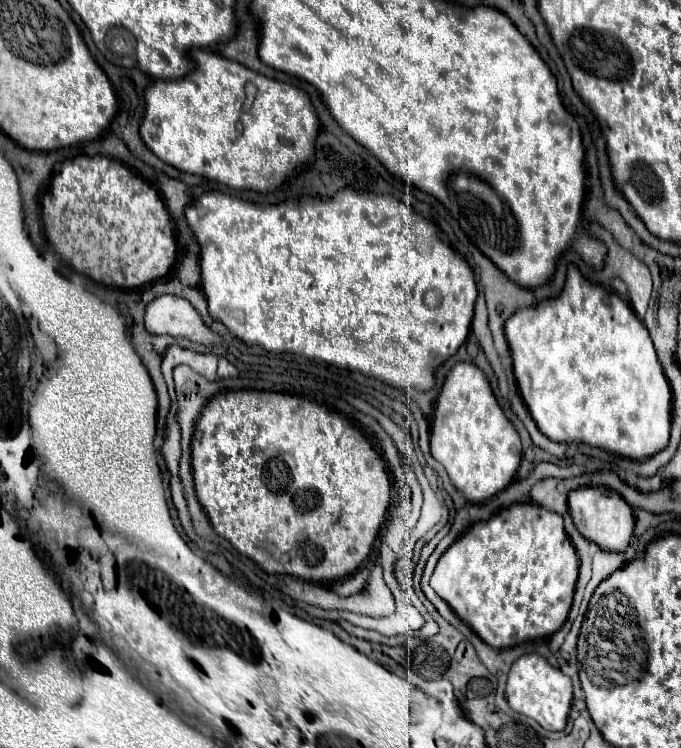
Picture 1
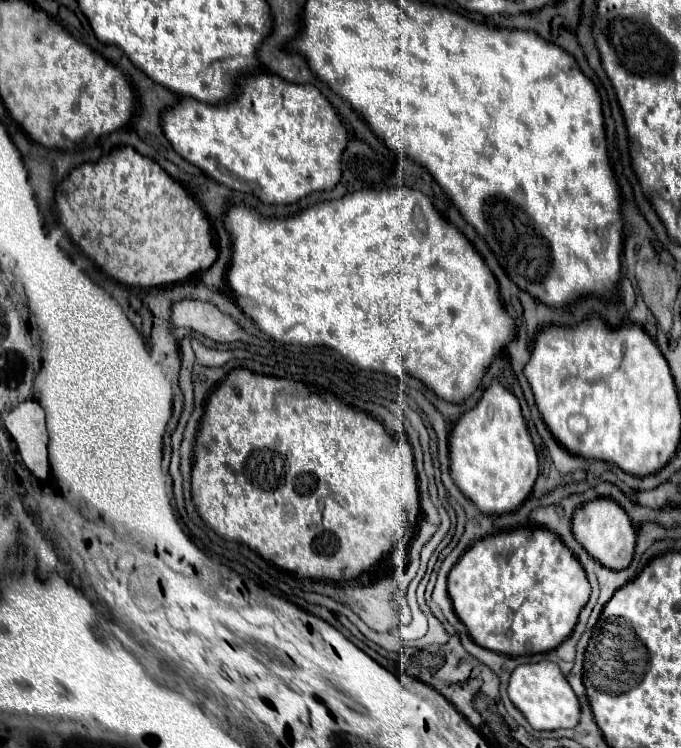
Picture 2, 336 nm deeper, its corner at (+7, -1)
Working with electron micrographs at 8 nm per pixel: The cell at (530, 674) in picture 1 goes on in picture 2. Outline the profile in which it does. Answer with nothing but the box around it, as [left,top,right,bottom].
[508,661,580,731]

